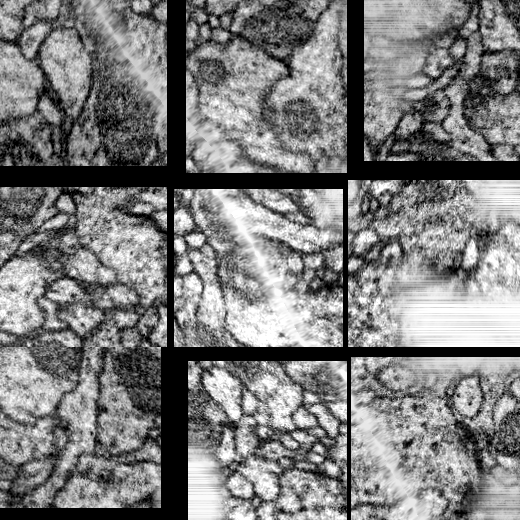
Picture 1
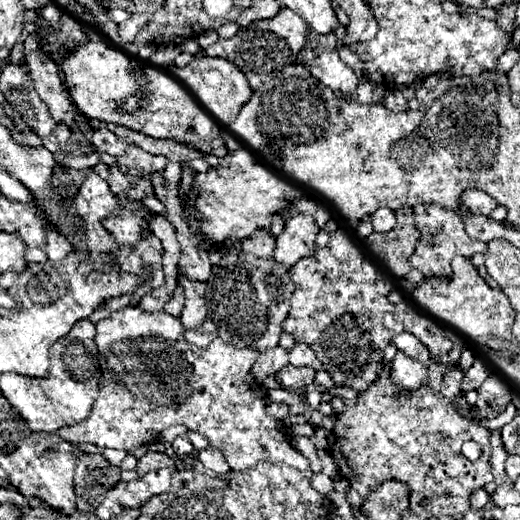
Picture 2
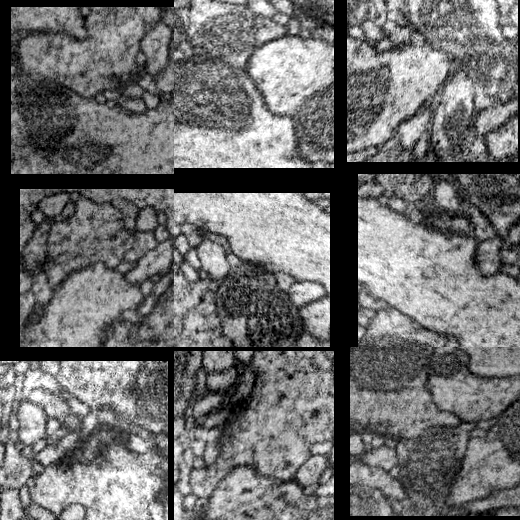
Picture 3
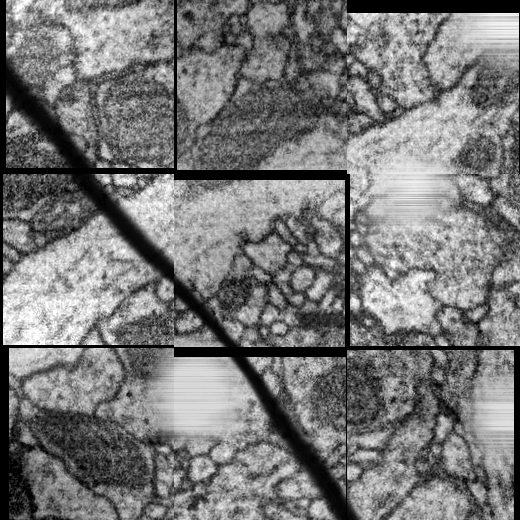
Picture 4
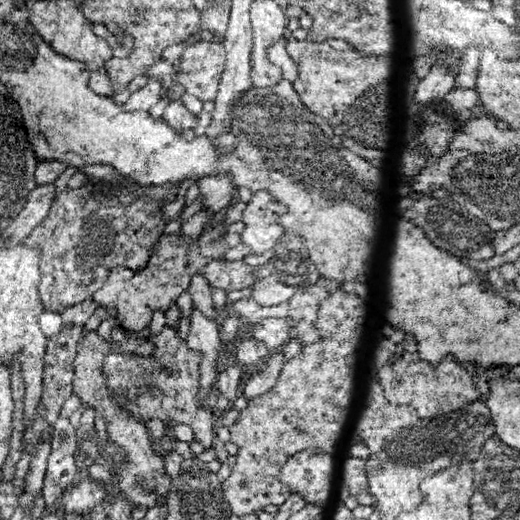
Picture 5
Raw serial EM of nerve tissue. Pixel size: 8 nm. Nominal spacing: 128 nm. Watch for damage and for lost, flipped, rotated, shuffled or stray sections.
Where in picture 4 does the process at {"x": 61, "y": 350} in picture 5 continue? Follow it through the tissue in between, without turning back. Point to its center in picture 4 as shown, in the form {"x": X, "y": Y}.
{"x": 464, "y": 336}

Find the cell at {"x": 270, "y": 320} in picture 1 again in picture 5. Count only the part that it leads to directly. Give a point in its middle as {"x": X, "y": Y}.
{"x": 261, "y": 230}

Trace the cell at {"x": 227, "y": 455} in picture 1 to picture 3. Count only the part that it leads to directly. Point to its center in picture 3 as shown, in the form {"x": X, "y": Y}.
{"x": 354, "y": 447}

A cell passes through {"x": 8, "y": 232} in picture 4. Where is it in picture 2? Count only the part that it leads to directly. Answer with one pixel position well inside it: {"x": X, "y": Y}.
{"x": 58, "y": 246}

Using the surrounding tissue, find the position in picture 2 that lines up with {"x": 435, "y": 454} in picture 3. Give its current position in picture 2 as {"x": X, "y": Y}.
{"x": 94, "y": 465}

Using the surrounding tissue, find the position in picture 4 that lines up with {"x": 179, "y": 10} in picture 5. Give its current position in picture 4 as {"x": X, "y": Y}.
{"x": 348, "y": 27}

